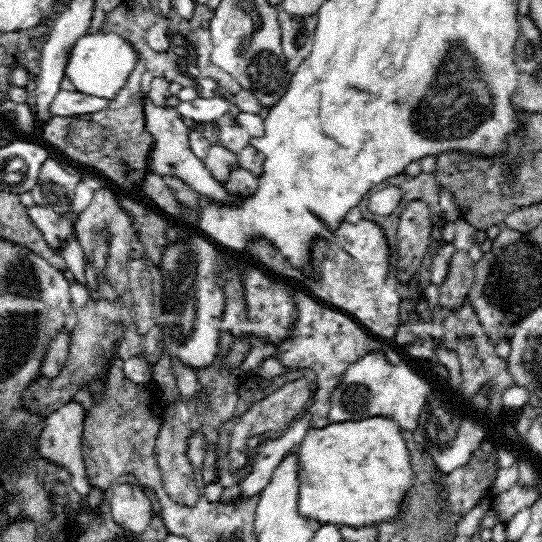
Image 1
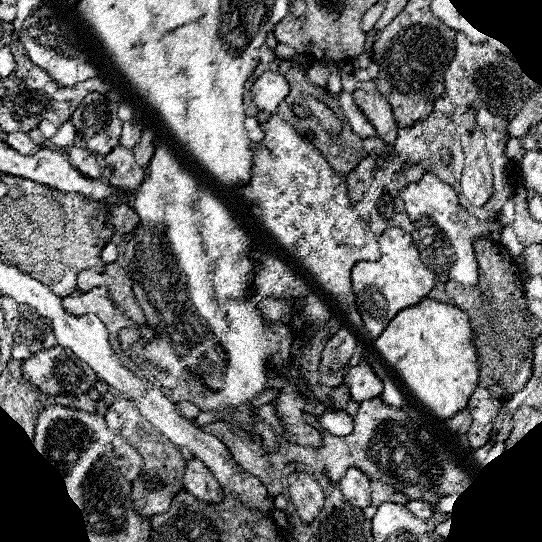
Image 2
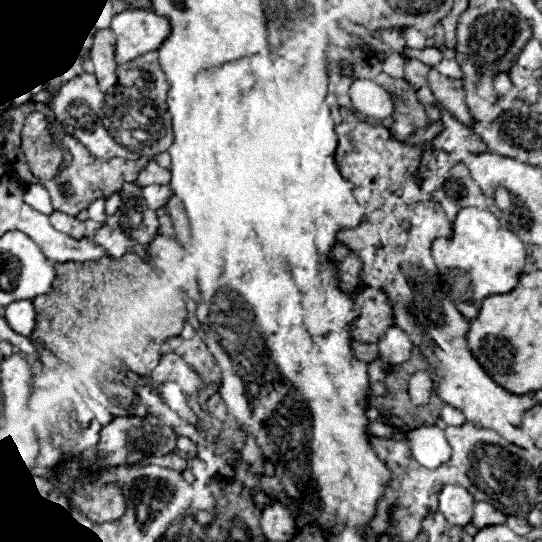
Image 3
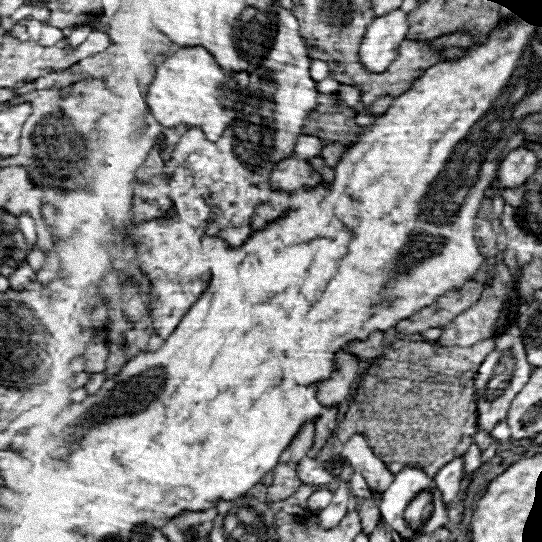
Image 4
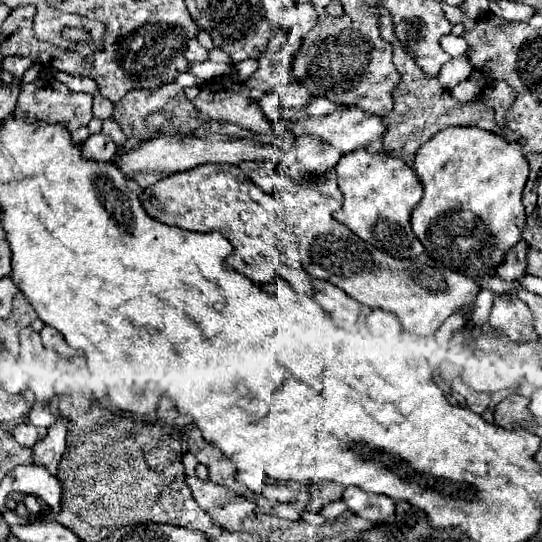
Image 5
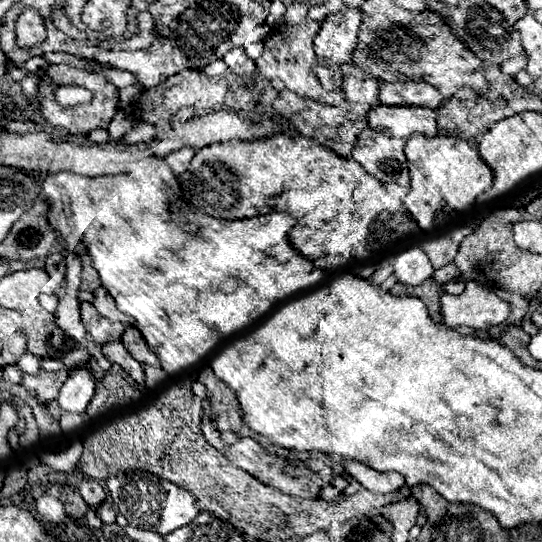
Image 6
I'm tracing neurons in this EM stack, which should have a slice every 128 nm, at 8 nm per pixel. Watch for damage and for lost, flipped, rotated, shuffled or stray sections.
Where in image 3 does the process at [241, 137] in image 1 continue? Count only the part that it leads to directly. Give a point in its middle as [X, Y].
[137, 222]

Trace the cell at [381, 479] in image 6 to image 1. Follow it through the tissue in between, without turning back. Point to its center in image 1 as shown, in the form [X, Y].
[60, 438]

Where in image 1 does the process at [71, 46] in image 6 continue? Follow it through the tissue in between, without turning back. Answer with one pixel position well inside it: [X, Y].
[482, 191]

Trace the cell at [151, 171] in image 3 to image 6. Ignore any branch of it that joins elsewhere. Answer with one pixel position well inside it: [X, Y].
[102, 329]

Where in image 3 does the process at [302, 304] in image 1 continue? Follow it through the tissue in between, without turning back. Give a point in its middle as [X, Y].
[390, 223]

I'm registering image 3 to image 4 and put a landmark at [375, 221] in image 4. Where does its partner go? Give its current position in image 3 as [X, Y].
[304, 365]

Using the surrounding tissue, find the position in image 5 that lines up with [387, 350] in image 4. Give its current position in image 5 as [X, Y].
[168, 428]

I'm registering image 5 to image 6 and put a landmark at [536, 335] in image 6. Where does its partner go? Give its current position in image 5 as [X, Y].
[528, 397]

